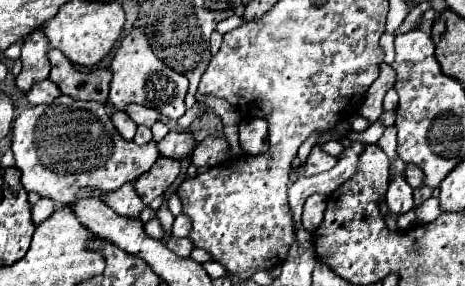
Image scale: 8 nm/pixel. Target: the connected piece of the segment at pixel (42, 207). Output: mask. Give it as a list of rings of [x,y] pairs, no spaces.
[[[39,198],[39,202],[33,206],[31,214],[33,214],[33,224],[37,226],[39,222],[43,222],[45,218],[49,218],[55,212],[57,204],[51,202],[51,198]]]

